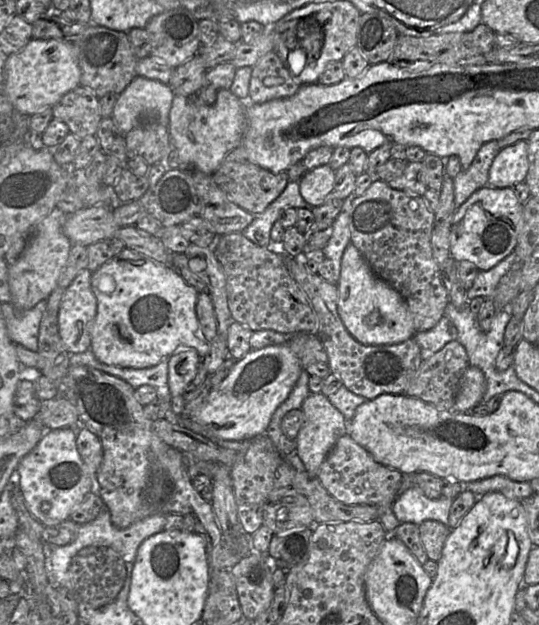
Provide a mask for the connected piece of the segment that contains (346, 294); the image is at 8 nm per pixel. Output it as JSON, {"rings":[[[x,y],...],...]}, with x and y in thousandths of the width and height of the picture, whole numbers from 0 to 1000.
{"rings":[[[653,389],[636,403],[631,445],[623,456],[629,506],[664,547],[677,552],[725,552],[750,547],[772,534],[766,507],[744,470],[694,438]]]}

